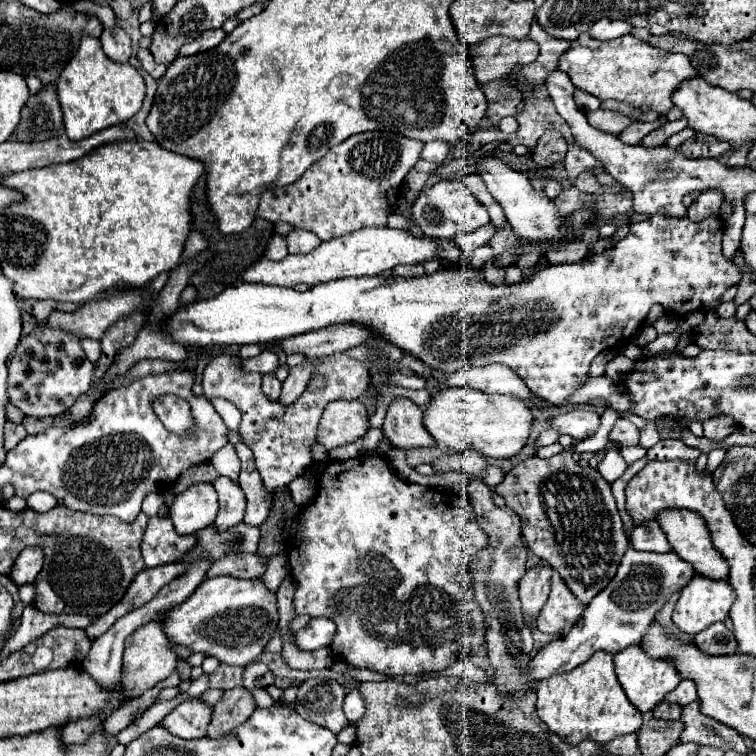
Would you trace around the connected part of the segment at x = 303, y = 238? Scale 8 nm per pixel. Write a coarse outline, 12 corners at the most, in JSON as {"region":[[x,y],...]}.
{"region":[[292,228],[286,236],[290,254],[308,254],[322,240]]}

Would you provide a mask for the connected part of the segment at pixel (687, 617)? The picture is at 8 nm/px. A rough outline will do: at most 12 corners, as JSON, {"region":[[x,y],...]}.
{"region":[[696,574],[680,592],[672,622],[694,636],[726,620],[726,580]]}

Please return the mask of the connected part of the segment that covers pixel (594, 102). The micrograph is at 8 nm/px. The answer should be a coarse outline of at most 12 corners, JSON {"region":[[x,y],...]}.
{"region":[[578,89],[576,105],[585,112],[597,110],[599,98]]}

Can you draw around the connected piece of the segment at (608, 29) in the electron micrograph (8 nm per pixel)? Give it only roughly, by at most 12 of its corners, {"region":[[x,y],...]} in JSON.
{"region":[[598,20],[590,36],[614,40],[634,26],[624,20]]}

